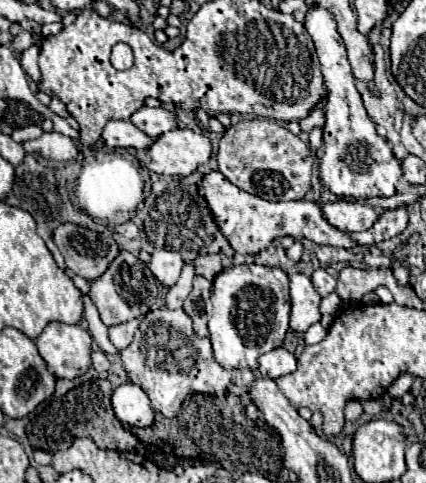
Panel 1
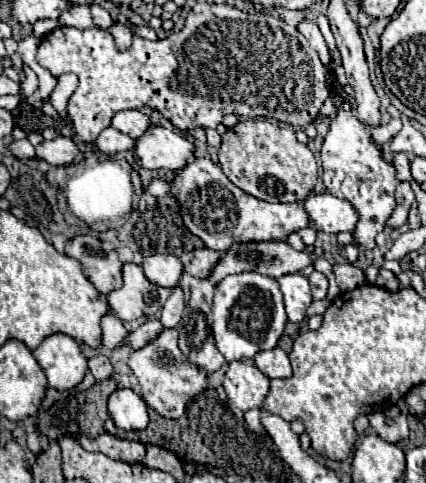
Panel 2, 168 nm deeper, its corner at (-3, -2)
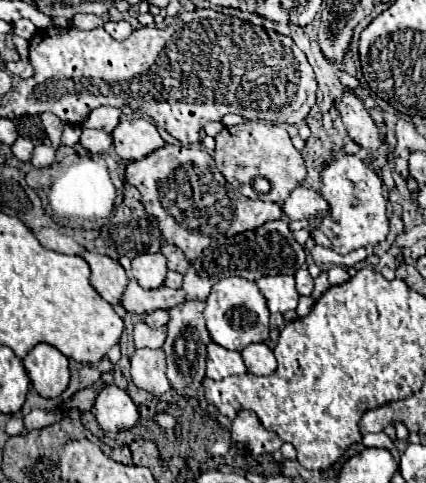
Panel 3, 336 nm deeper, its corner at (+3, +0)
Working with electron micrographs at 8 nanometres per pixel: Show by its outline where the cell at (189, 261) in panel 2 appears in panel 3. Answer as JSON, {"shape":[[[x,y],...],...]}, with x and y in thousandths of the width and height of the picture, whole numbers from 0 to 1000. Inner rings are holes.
{"shape":[[[383,505],[383,509],[378,509],[378,526],[392,534],[392,555],[397,555],[397,559],[411,559],[411,563],[434,567],[439,555],[448,551],[444,538],[434,534],[434,526],[425,522],[425,513],[415,513],[415,509]]]}

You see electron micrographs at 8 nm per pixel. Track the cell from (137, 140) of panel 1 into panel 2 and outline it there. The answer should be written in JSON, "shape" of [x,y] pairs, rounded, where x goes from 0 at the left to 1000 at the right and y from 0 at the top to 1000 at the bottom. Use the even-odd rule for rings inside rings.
{"shape":[[[256,261],[256,265],[246,265],[246,269],[232,277],[223,302],[228,302],[237,315],[246,315],[246,319],[275,319],[275,315],[284,315],[284,311],[312,311],[312,306],[317,306],[317,286],[308,286],[308,282],[289,277],[289,273],[270,269],[265,261]]]}

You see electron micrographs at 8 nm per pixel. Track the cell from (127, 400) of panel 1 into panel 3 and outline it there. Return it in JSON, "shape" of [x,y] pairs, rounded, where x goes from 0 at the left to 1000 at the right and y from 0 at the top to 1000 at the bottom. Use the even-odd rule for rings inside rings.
{"shape":[[[246,799],[232,812],[218,845],[232,882],[251,894],[303,890],[326,865],[322,841],[312,836],[308,820],[275,799]]]}

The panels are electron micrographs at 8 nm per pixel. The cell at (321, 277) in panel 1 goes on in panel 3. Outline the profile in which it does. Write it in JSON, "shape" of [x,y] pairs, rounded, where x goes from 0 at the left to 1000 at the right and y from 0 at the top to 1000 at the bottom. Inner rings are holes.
{"shape":[[[702,555],[692,567],[692,588],[697,588],[697,605],[707,613],[725,613],[735,605],[735,576],[721,563],[721,555]]]}

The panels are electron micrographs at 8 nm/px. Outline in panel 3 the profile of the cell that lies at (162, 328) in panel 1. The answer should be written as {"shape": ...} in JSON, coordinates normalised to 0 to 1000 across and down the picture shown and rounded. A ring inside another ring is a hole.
{"shape":[[[336,720],[317,725],[308,741],[308,787],[317,799],[354,812],[359,820],[378,820],[401,807],[401,795],[387,778],[387,729]]]}

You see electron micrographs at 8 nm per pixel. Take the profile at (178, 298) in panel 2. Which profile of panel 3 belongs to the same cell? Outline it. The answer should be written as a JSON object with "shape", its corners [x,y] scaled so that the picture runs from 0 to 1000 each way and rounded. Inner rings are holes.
{"shape":[[[364,642],[364,646],[345,650],[345,658],[340,658],[340,671],[345,671],[350,679],[378,679],[378,675],[387,675],[392,667],[397,667],[392,642]]]}

